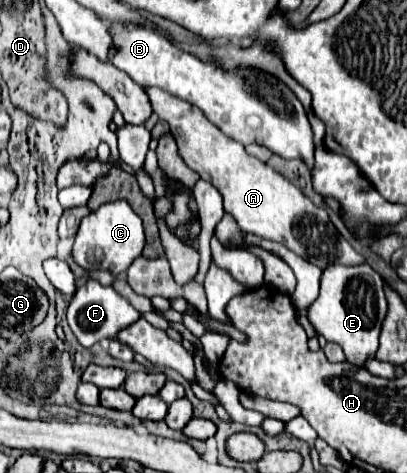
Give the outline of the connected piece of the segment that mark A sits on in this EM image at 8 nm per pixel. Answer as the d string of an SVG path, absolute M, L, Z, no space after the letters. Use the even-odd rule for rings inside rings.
M145 87L145 93L149 95L153 111L159 115L159 119L169 123L181 159L187 163L187 167L197 171L201 179L213 183L223 197L225 213L237 221L241 231L283 243L287 249L321 269L325 269L329 263L341 261L343 265L365 263L365 259L343 237L339 241L337 229L329 221L329 215L323 207L315 207L303 195L303 191L299 191L281 173L275 173L275 169L271 169L267 163L249 155L239 141L223 135L221 131L217 135L217 127L201 109L159 87Z

